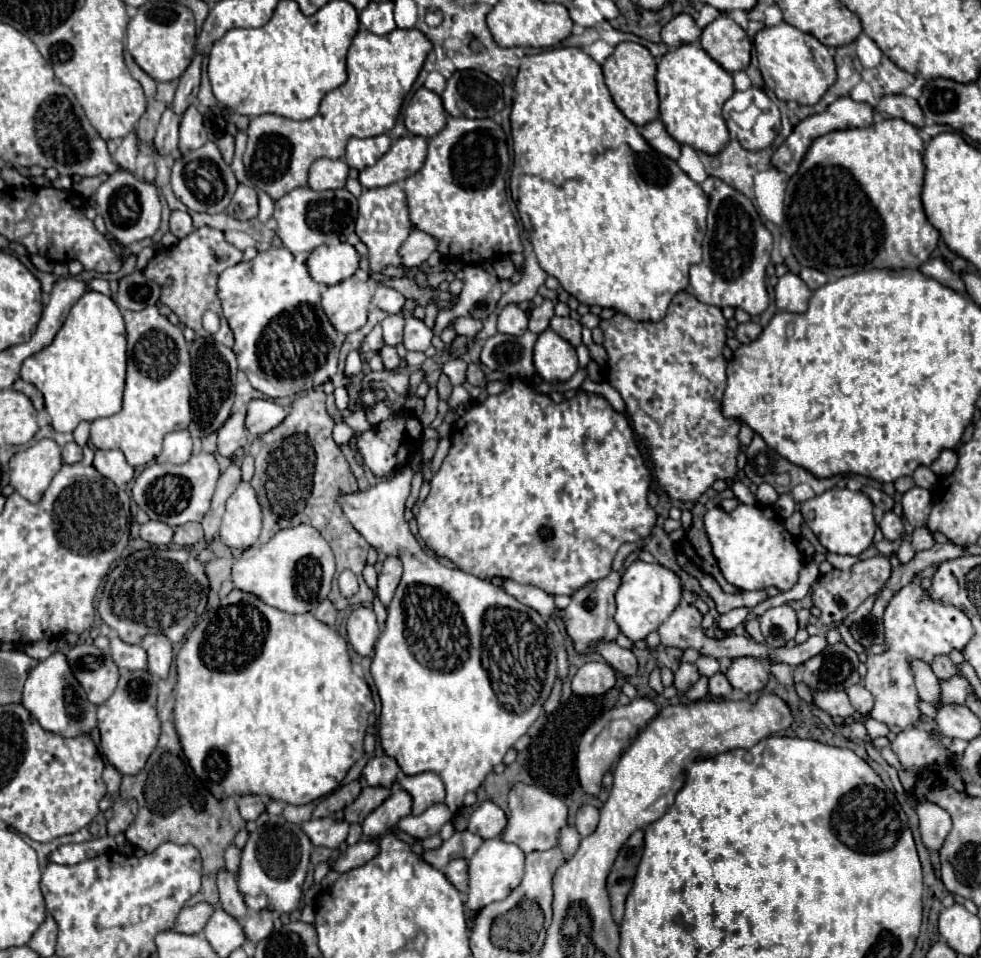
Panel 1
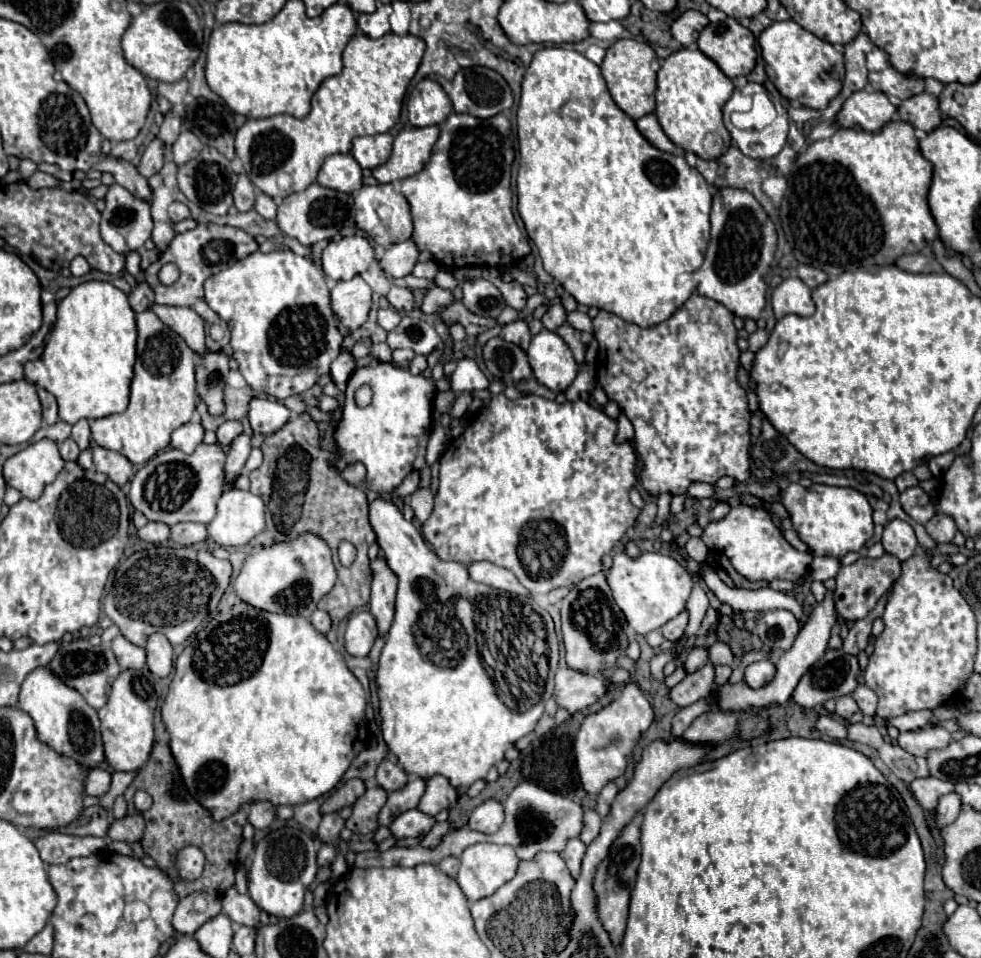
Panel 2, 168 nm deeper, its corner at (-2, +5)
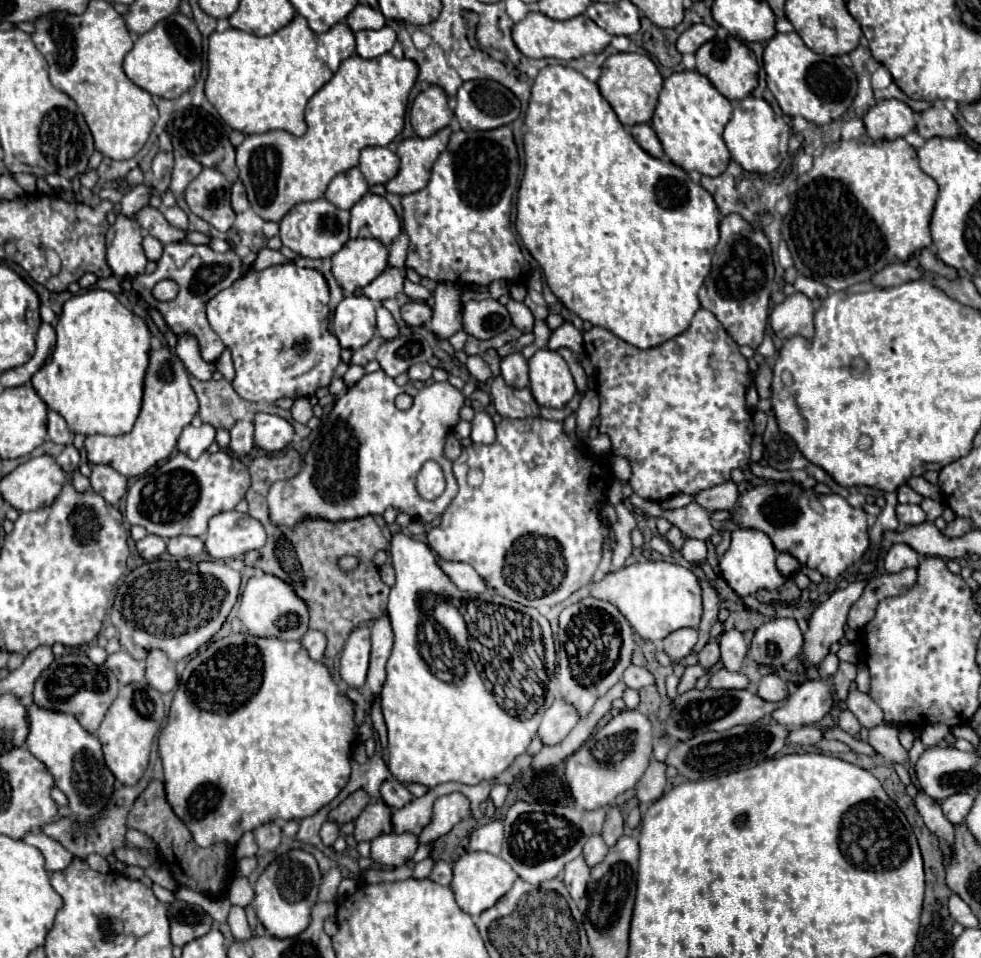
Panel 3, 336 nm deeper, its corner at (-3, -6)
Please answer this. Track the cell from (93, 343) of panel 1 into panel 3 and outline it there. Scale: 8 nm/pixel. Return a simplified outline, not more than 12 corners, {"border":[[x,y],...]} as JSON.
{"border":[[106,290],[64,304],[32,386],[74,434],[140,414],[146,322]]}

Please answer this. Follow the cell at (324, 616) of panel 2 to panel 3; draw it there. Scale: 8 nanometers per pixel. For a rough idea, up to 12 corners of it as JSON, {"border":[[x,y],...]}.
{"border":[[308,630],[302,646],[312,660],[320,662],[326,650],[326,636]]}

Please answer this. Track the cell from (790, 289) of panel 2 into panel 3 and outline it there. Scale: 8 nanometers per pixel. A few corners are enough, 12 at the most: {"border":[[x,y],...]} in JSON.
{"border":[[800,292],[776,304],[770,324],[780,340],[814,336],[814,304]]}

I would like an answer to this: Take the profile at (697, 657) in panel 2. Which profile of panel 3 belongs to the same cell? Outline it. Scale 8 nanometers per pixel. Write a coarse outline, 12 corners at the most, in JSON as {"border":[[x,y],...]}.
{"border":[[708,642],[698,654],[700,666],[714,666],[720,660],[718,642]]}

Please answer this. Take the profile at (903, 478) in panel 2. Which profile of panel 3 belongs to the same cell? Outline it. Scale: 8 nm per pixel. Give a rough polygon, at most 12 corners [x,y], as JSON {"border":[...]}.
{"border":[[910,486],[898,488],[900,504],[920,504],[924,498]]}

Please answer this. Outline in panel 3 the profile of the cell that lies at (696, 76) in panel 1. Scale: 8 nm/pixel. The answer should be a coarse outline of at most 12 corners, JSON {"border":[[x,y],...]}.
{"border":[[698,72],[664,80],[652,128],[672,164],[720,176],[732,104]]}

